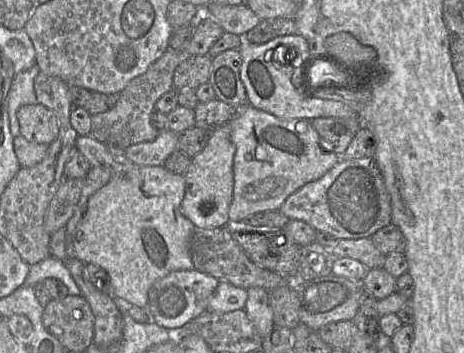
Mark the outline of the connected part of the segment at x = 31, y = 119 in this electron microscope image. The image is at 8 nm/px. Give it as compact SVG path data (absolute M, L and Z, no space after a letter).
M26 104L17 111L20 135L30 142L50 145L58 136L58 119L44 105Z

